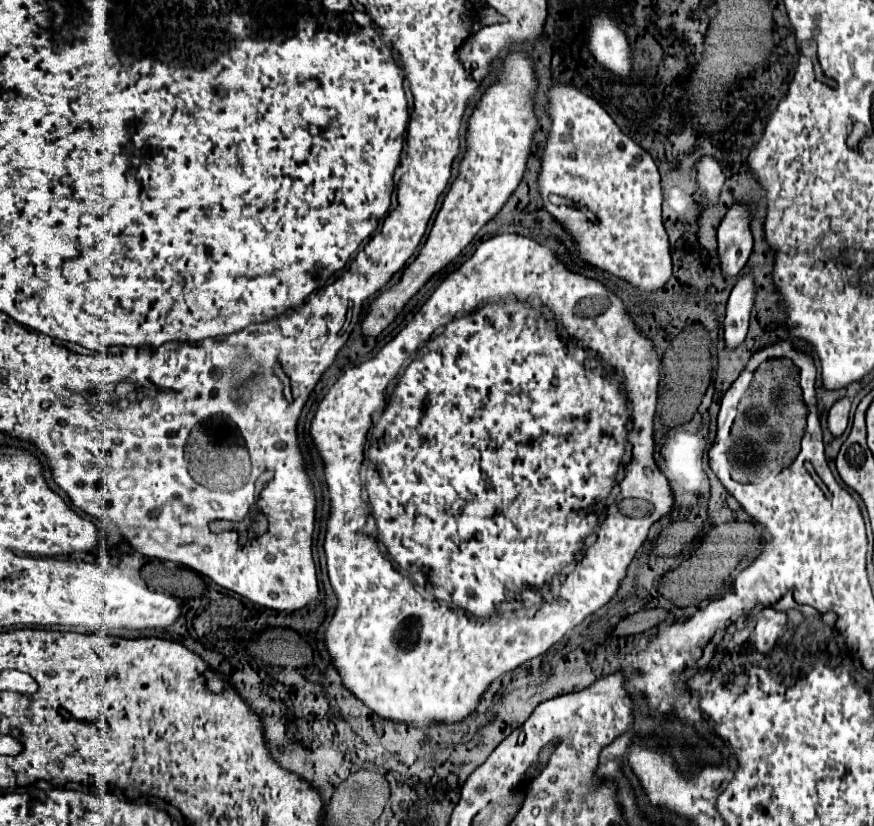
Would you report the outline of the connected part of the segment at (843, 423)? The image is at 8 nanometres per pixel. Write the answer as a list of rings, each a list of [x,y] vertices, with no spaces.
[[[840,398],[828,414],[828,428],[832,432],[832,436],[842,436],[842,432],[848,426],[848,416],[850,416],[850,400],[848,398]]]

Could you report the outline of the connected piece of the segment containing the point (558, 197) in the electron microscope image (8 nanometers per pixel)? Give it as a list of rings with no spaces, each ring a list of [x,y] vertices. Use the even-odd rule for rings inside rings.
[[[550,86],[548,90],[548,96],[550,96],[550,120],[552,120],[552,126],[550,126],[550,134],[548,134],[548,144],[546,144],[546,152],[544,152],[544,160],[542,160],[542,170],[540,170],[540,176],[538,176],[538,184],[540,184],[540,196],[542,196],[542,202],[544,202],[544,208],[558,220],[562,222],[564,226],[570,228],[570,234],[576,238],[576,242],[580,244],[580,252],[582,252],[582,258],[586,262],[590,262],[592,266],[616,276],[616,278],[622,278],[634,286],[638,286],[642,292],[652,292],[656,288],[662,288],[670,276],[672,276],[672,260],[670,260],[670,244],[668,244],[668,234],[662,226],[662,188],[660,188],[660,174],[658,174],[658,168],[652,160],[652,156],[642,150],[634,140],[630,140],[618,126],[616,122],[610,118],[610,115],[596,100],[588,98],[586,94],[582,94],[580,90],[576,90],[574,86]],[[586,206],[596,218],[588,218],[586,212],[582,212],[580,208]]]

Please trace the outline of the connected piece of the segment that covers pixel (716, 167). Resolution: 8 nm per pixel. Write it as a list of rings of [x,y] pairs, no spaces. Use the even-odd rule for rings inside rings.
[[[702,156],[698,162],[698,186],[706,192],[708,202],[714,202],[724,184],[724,174],[720,164],[712,156]]]

